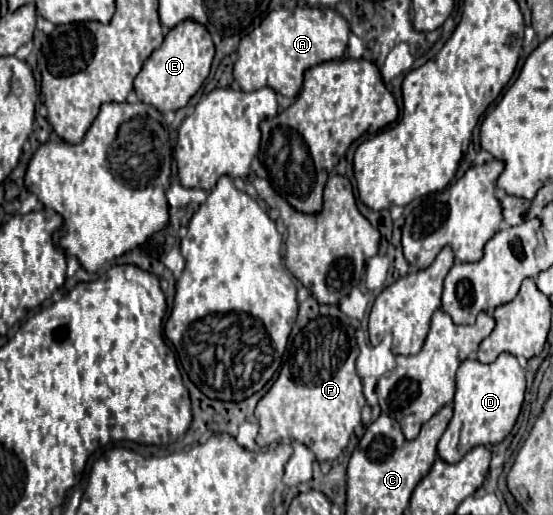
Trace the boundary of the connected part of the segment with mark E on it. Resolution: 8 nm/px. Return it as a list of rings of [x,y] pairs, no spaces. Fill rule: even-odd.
[[[194,21],[180,23],[178,27],[168,31],[162,47],[148,57],[148,61],[144,63],[142,71],[134,81],[134,91],[142,103],[158,109],[160,113],[178,111],[202,87],[204,79],[210,73],[212,59],[214,59],[214,45],[210,33],[200,23]]]

